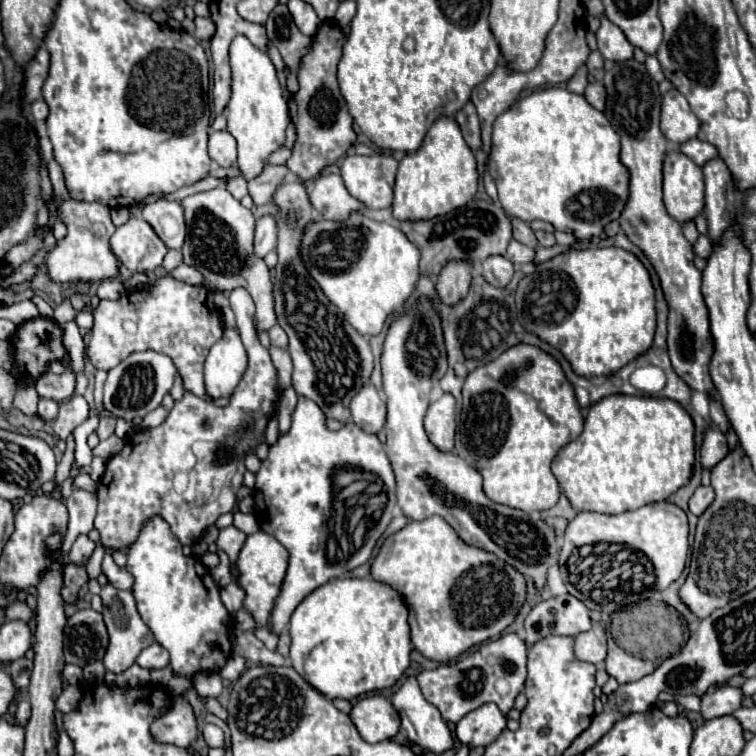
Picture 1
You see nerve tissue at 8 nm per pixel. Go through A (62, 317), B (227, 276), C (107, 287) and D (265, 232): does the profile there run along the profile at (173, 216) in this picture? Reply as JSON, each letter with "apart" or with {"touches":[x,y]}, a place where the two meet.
{"A":"apart","B":{"touches":[184,223]},"C":"apart","D":"apart"}

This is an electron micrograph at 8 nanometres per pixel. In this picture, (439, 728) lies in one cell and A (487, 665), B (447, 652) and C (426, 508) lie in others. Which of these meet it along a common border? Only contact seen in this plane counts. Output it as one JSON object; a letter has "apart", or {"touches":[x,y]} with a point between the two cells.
{"A":{"touches":[429,701]},"B":"apart","C":"apart"}

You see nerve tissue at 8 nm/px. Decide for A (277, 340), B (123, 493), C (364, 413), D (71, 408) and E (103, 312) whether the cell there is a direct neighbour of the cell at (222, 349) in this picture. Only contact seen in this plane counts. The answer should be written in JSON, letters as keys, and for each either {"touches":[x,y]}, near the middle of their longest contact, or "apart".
{"A":"apart","B":{"touches":[246,365]},"C":"apart","D":"apart","E":{"touches":[204,364]}}

